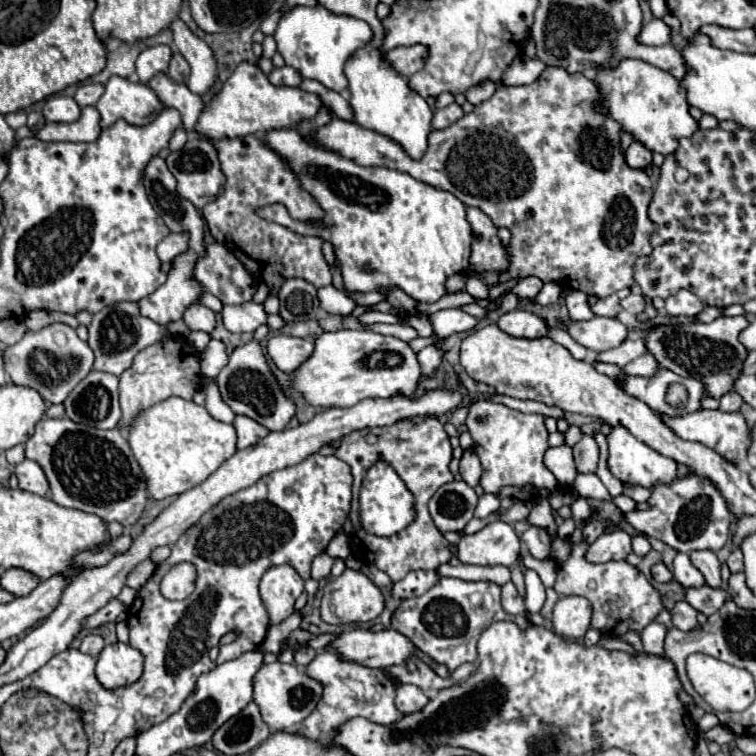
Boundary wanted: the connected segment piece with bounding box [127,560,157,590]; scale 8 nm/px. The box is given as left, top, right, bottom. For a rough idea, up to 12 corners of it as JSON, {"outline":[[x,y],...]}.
{"outline":[[145,560],[135,566],[127,586],[139,590],[155,572],[155,562]]}

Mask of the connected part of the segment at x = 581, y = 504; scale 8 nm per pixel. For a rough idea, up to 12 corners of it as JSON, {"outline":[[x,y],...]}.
{"outline":[[579,498],[571,504],[573,518],[587,520],[591,516],[589,502]]}

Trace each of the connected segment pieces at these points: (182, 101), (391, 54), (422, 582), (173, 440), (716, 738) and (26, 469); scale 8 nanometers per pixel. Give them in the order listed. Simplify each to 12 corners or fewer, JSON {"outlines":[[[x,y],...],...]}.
{"outlines":[[[167,74],[149,80],[167,108],[181,114],[185,132],[205,110],[201,96],[185,84],[171,82]],[[421,44],[385,52],[385,60],[405,78],[421,70]],[[415,570],[393,584],[395,598],[421,596],[441,576]],[[171,396],[127,440],[153,500],[201,484],[237,450],[233,424]],[[719,724],[705,734],[717,744],[733,744],[735,734]],[[25,458],[15,466],[19,488],[49,496],[47,476]]]}

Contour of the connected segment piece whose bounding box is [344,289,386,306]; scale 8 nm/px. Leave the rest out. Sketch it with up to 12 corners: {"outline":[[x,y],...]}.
{"outline":[[344,292],[358,306],[372,306],[386,301],[380,292],[351,294]]}

